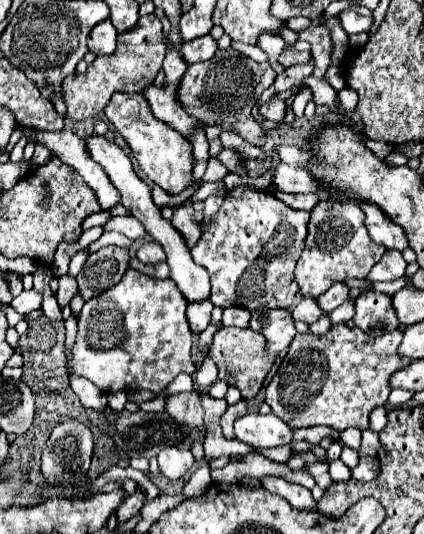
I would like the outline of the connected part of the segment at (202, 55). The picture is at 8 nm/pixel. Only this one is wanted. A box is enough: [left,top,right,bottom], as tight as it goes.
[178,36,218,64]

